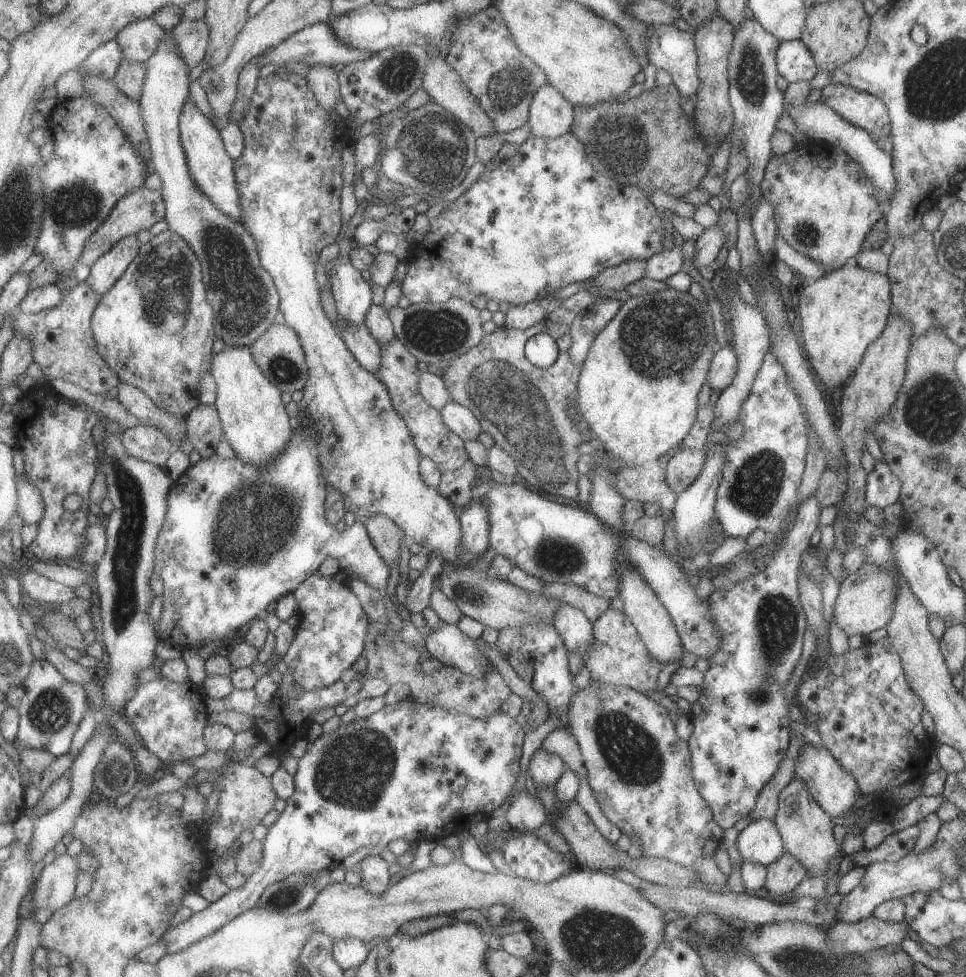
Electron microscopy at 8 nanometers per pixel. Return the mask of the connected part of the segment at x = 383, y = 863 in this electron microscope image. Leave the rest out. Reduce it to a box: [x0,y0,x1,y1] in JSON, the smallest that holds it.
[361,856,392,894]

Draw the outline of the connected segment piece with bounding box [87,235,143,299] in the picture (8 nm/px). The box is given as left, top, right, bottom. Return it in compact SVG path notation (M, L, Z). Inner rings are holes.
M131 235L130 238L116 244L116 247L108 252L107 256L102 256L94 264L87 281L100 294L101 299L119 283L124 274L128 272L128 268L132 267L136 258L140 256L142 246L140 238Z

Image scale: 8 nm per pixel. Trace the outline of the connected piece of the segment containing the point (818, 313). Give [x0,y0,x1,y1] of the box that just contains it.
[798,266,892,389]

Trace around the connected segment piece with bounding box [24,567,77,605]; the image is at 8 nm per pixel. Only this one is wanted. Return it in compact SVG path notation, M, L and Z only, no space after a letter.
M26 567L24 573L24 588L26 592L34 598L40 600L43 605L52 604L66 604L72 602L77 598L75 587L66 586L38 574L34 570Z

